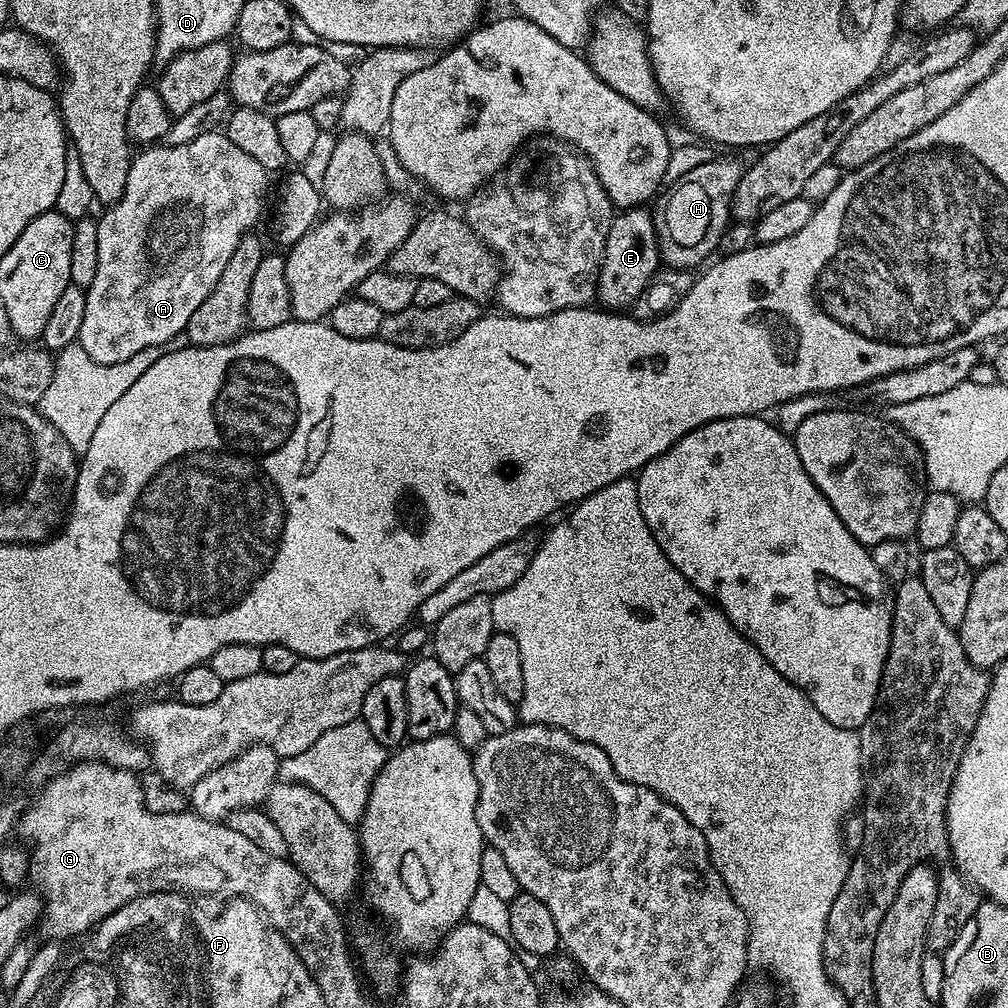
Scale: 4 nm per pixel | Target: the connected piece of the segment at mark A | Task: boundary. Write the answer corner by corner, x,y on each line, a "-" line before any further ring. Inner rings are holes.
220,130
202,134
202,138
194,138
194,142
186,142
182,146
170,146
165,143
163,146
148,146
137,151
132,158
130,174
126,174
126,190
122,198
118,198
116,204
105,207
104,217
96,220
98,271
94,274
94,282
90,282
90,286
86,289
86,318
82,318
82,330
78,341
82,350
86,350
86,354
90,354
94,362
117,364
126,362
126,358
134,358
138,350
171,345
173,343
171,340
183,333
194,310
198,310
198,306
202,306
202,302
210,298
210,290
218,286
218,278
222,278
222,270
226,262
230,262
230,254
234,254
234,250
238,248
238,242
242,242
242,238
249,230
255,229
252,227
259,222
260,215
264,212
264,199
268,196
268,180
270,180
270,174
264,169
262,162
250,158
246,150
234,146
234,142
230,142
230,138

